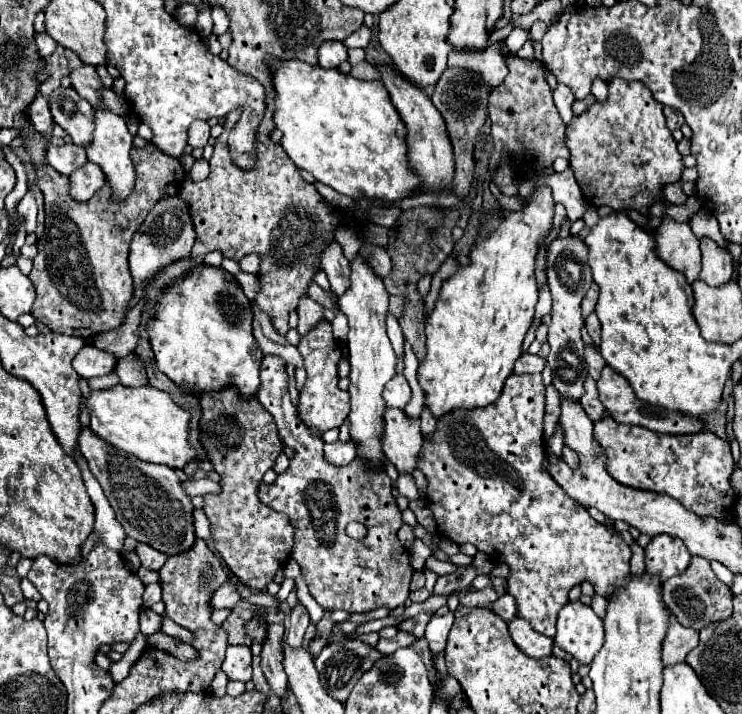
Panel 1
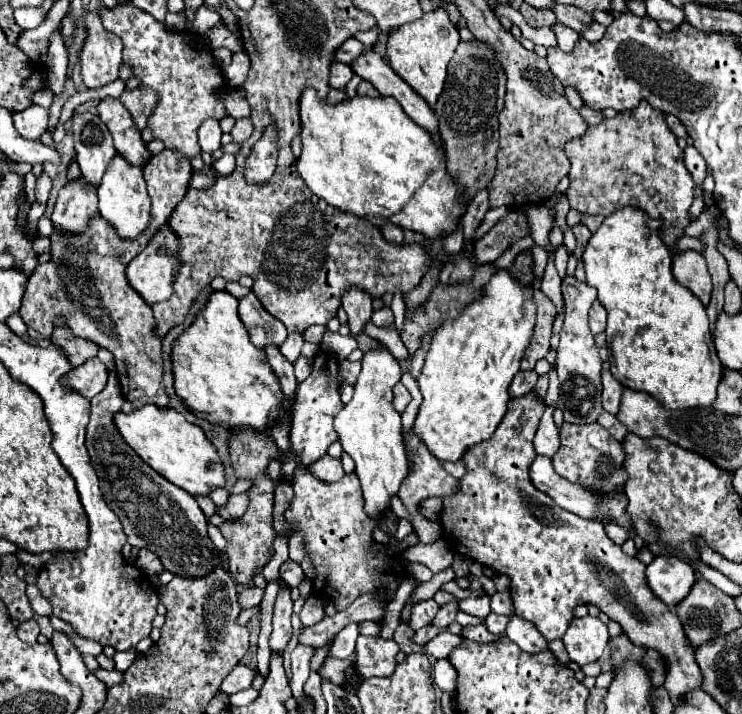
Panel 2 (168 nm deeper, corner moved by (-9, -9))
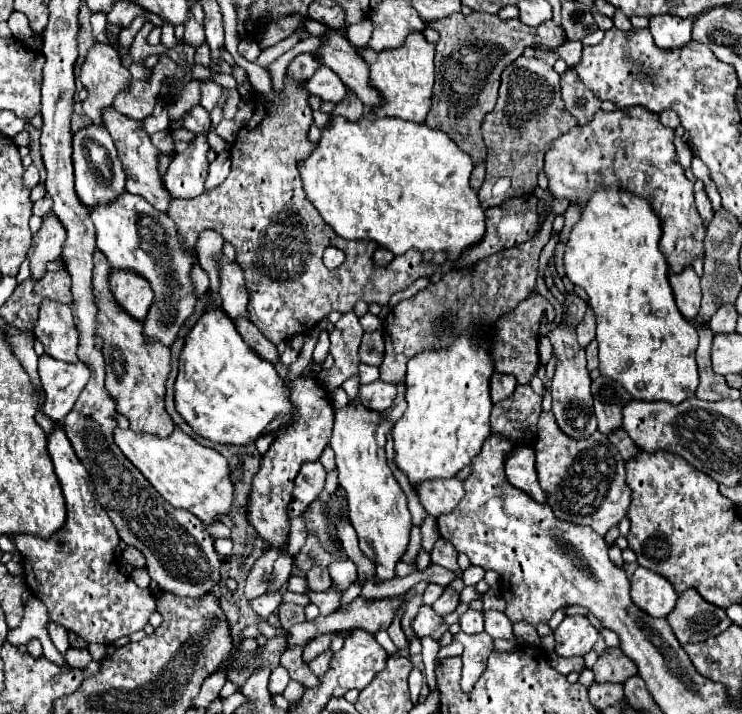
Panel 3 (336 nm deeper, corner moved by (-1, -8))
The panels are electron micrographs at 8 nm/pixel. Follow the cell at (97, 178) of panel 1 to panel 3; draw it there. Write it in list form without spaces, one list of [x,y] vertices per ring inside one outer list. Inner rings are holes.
[[[54,213],[44,217],[44,223],[38,233],[34,233],[32,245],[26,253],[26,259],[30,261],[30,277],[32,281],[40,281],[42,275],[46,273],[46,263],[48,261],[58,261],[58,253],[62,251],[62,241],[64,241],[66,231],[62,225],[58,225],[58,217]]]

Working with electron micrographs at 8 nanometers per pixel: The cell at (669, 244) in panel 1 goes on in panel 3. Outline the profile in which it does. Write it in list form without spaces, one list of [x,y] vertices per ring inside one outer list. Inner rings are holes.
[[[684,269],[680,275],[670,273],[670,285],[682,317],[686,321],[694,321],[700,305],[700,277],[694,269]]]

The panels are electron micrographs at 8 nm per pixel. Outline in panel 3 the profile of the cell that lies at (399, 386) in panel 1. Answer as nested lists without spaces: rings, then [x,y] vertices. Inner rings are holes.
[[[374,381],[370,385],[360,385],[360,401],[366,409],[370,411],[384,411],[392,405],[394,397],[396,397],[396,387],[384,381]]]

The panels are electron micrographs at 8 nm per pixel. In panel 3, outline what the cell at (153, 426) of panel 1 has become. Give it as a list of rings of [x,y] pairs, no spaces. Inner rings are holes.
[[[176,427],[166,439],[146,437],[146,433],[134,433],[132,429],[116,429],[114,443],[174,509],[186,509],[206,525],[218,521],[220,515],[230,513],[234,503],[234,483],[230,479],[228,461],[218,451],[196,443],[182,429]]]

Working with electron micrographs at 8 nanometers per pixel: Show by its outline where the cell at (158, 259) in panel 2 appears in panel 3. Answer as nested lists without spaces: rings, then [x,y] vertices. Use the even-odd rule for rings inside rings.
[[[112,271],[110,273],[110,293],[114,301],[134,319],[142,321],[146,317],[146,309],[150,309],[152,293],[150,285],[142,281],[142,277],[134,277],[132,273]]]

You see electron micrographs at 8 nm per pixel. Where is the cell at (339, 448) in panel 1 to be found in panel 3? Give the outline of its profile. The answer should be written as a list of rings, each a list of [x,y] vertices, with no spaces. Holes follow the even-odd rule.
[[[320,461],[306,463],[300,467],[300,473],[294,485],[294,497],[292,497],[292,503],[288,505],[290,517],[304,513],[306,507],[318,499],[320,491],[324,489],[324,479],[326,479],[326,471]]]

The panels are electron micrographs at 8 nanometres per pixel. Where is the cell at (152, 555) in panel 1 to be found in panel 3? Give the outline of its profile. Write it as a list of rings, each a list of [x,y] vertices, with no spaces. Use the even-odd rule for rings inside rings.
[[[126,547],[126,549],[122,551],[122,557],[124,557],[132,567],[144,567],[144,565],[146,565],[144,555],[142,555],[138,549],[134,549],[134,547]]]

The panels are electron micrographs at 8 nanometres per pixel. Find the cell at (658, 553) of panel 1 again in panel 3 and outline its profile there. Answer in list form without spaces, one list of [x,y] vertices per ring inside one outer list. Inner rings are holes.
[[[638,567],[630,579],[630,597],[638,609],[656,619],[666,617],[678,599],[674,587],[664,577],[642,567]]]

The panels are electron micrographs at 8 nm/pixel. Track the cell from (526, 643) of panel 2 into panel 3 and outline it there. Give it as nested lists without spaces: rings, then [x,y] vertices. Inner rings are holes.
[[[484,611],[484,631],[494,639],[514,639],[510,619],[500,611]]]

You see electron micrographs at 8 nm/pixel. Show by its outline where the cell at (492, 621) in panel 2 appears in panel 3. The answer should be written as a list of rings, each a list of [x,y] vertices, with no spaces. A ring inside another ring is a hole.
[[[468,609],[464,615],[460,615],[460,631],[474,635],[474,633],[482,633],[482,611],[472,611]]]

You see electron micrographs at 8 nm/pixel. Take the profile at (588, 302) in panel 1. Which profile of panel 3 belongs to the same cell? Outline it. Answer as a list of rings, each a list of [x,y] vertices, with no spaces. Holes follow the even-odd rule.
[[[588,307],[584,319],[576,327],[576,337],[582,347],[588,347],[590,341],[596,337],[596,321],[594,321],[594,313],[590,311],[590,307]]]

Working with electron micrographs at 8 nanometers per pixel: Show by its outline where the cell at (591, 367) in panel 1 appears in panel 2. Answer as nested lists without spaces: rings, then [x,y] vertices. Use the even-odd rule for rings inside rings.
[[[602,374],[602,406],[606,412],[616,414],[622,396],[622,384],[612,374]]]

